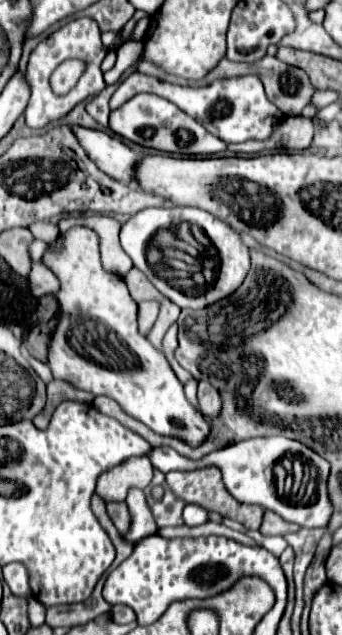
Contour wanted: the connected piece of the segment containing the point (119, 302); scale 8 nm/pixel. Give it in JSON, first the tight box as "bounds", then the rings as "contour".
{"bounds":[41,227,209,445],"contour":[[[71,227],[57,241],[49,243],[47,251],[41,257],[41,263],[45,263],[45,267],[49,267],[61,283],[55,293],[55,299],[59,303],[59,317],[57,327],[51,335],[47,359],[53,377],[71,383],[75,389],[111,397],[127,415],[135,417],[161,435],[187,439],[189,445],[201,445],[205,441],[205,433],[209,435],[209,425],[203,415],[185,399],[183,385],[169,367],[165,355],[157,351],[149,339],[141,337],[137,329],[137,303],[129,295],[125,281],[119,275],[103,269],[97,233],[89,227]]]}

